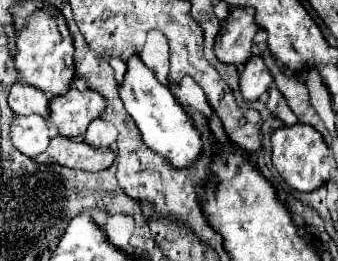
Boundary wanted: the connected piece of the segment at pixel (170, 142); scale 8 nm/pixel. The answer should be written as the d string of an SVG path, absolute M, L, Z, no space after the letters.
M136 55L128 59L128 73L126 73L126 81L120 85L120 97L124 101L126 111L136 121L136 127L140 129L144 143L150 145L150 149L154 149L156 153L160 153L172 167L190 169L200 159L202 137L192 117L174 99L170 89L162 85Z

